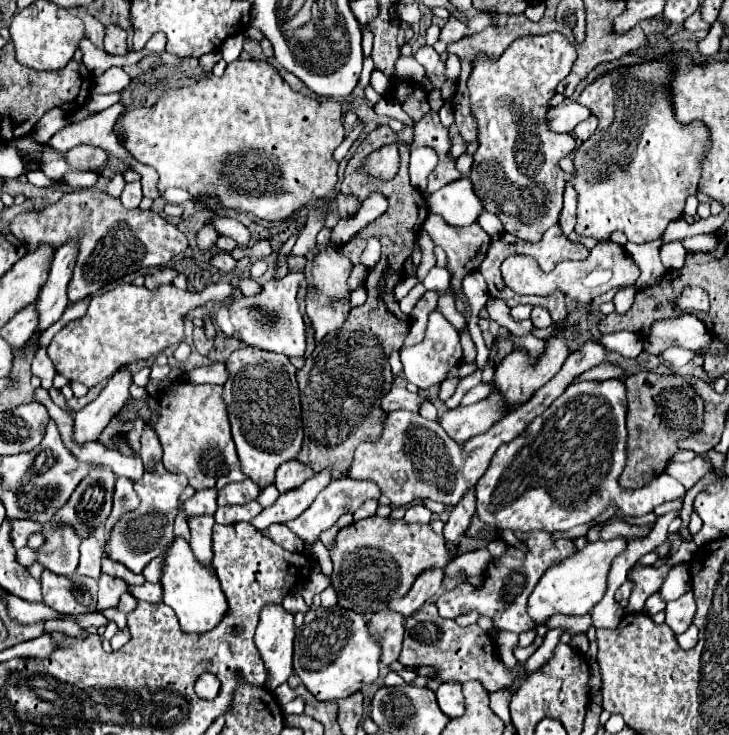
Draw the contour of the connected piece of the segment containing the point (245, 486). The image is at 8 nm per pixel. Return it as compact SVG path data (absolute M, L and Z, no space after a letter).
M250 479L240 483L230 483L218 491L218 505L244 505L258 497L260 489Z

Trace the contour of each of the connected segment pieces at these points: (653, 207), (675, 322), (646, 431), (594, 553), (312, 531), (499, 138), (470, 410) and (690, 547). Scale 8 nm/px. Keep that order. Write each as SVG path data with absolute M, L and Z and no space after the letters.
M644 61L636 65L618 65L610 73L600 75L590 83L580 97L580 105L588 107L598 117L598 129L588 137L574 153L574 173L566 175L568 185L576 189L576 227L582 237L594 237L596 241L608 241L614 231L622 231L632 243L646 243L658 239L670 221L680 219L684 203L690 195L698 193L700 161L706 153L708 129L698 121L680 125L674 117L670 95L666 91L672 77L672 65L664 61Z
M680 315L678 319L664 319L652 325L648 339L644 339L644 349L652 355L660 355L668 347L684 347L694 353L708 349L712 337L704 323L694 315Z
M640 371L624 381L628 389L628 463L620 473L624 489L640 489L658 477L678 449L676 441L700 431L704 405L684 377Z
M620 537L614 541L596 541L596 543L588 543L582 551L576 551L564 561L560 561L558 565L550 567L540 577L538 585L528 597L528 615L532 617L532 621L536 621L536 625L546 625L548 619L556 613L586 615L604 597L610 563L624 549L626 549L626 541Z
M342 477L342 479L336 479L332 481L326 489L322 489L318 493L318 497L314 499L314 503L294 521L288 523L288 529L292 533L296 533L302 541L304 541L304 553L308 553L308 557L312 557L312 551L310 547L314 545L314 541L318 539L318 535L322 531L326 531L328 527L332 527L340 515L348 513L348 511L356 511L366 499L378 499L380 497L380 489L374 481L356 481L356 479L350 479L350 477Z
M556 31L546 35L528 35L512 41L512 45L502 53L500 59L476 61L468 79L470 103L472 113L478 121L480 141L480 147L474 153L470 179L474 183L476 195L484 203L484 209L494 213L502 221L504 229L522 241L536 243L554 223L558 223L558 215L562 209L562 191L566 185L564 171L558 167L558 161L570 155L578 145L568 133L548 131L546 111L556 85L570 73L574 61L576 49L562 33Z
M494 391L488 401L484 399L476 405L454 407L454 409L446 411L438 419L438 423L458 443L458 441L468 441L470 437L476 437L476 435L488 431L504 415L506 415L506 411L504 411L502 397Z
M683 540L679 550L672 554L668 563L677 564L677 563L688 563L690 559L694 557L694 553L698 550L698 546L693 541Z

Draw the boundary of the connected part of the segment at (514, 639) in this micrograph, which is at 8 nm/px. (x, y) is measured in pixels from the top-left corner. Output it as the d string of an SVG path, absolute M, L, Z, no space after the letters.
M500 630L497 637L498 653L508 669L514 668L518 660L514 657L513 649L518 643L518 635L509 631Z

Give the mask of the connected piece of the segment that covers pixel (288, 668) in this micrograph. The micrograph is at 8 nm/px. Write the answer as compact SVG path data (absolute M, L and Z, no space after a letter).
M264 605L260 611L260 623L254 635L256 647L260 649L260 657L264 667L268 669L268 677L264 681L264 689L274 691L278 685L286 683L288 677L294 673L292 669L292 643L294 643L294 615L288 613L282 605Z

